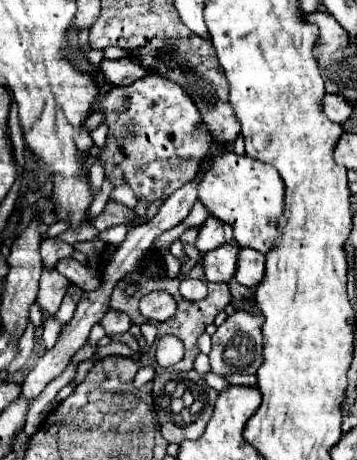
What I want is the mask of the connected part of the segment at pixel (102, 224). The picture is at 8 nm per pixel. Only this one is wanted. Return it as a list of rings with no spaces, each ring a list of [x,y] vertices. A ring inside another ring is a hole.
[[[108,200],[106,208],[102,210],[100,216],[94,218],[94,226],[96,230],[108,230],[116,224],[126,224],[126,222],[132,222],[136,218],[136,212],[120,202],[114,202],[114,200]]]

